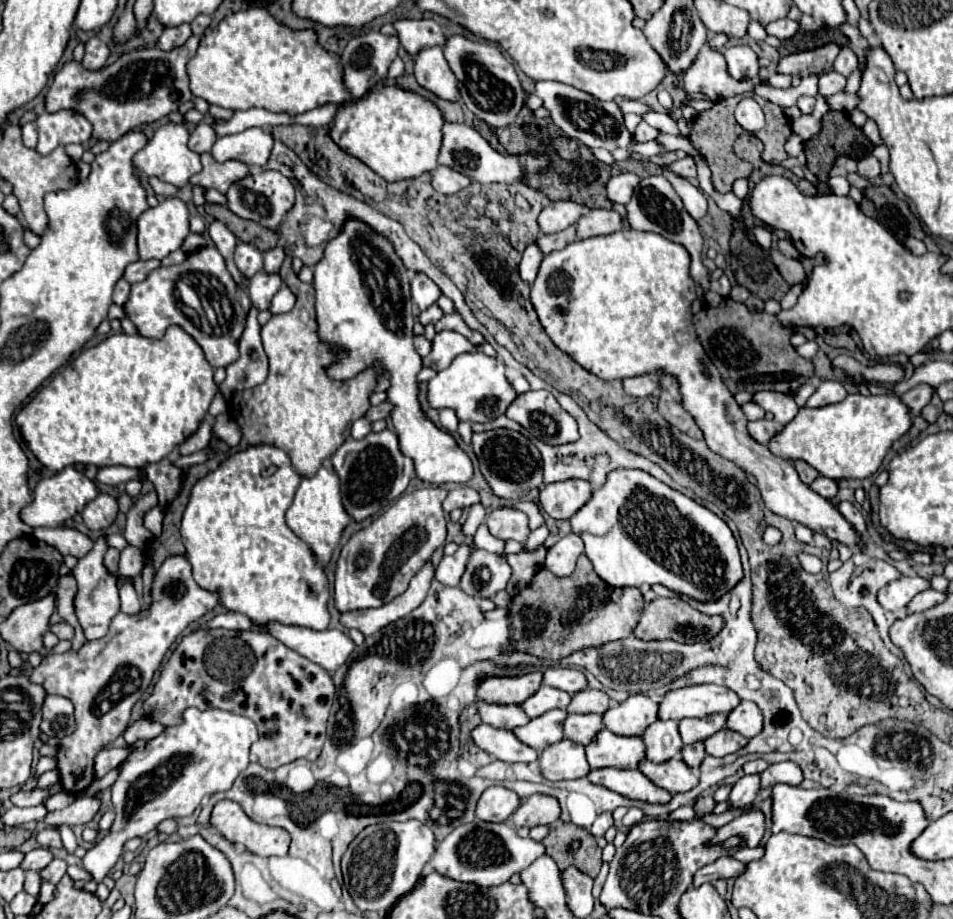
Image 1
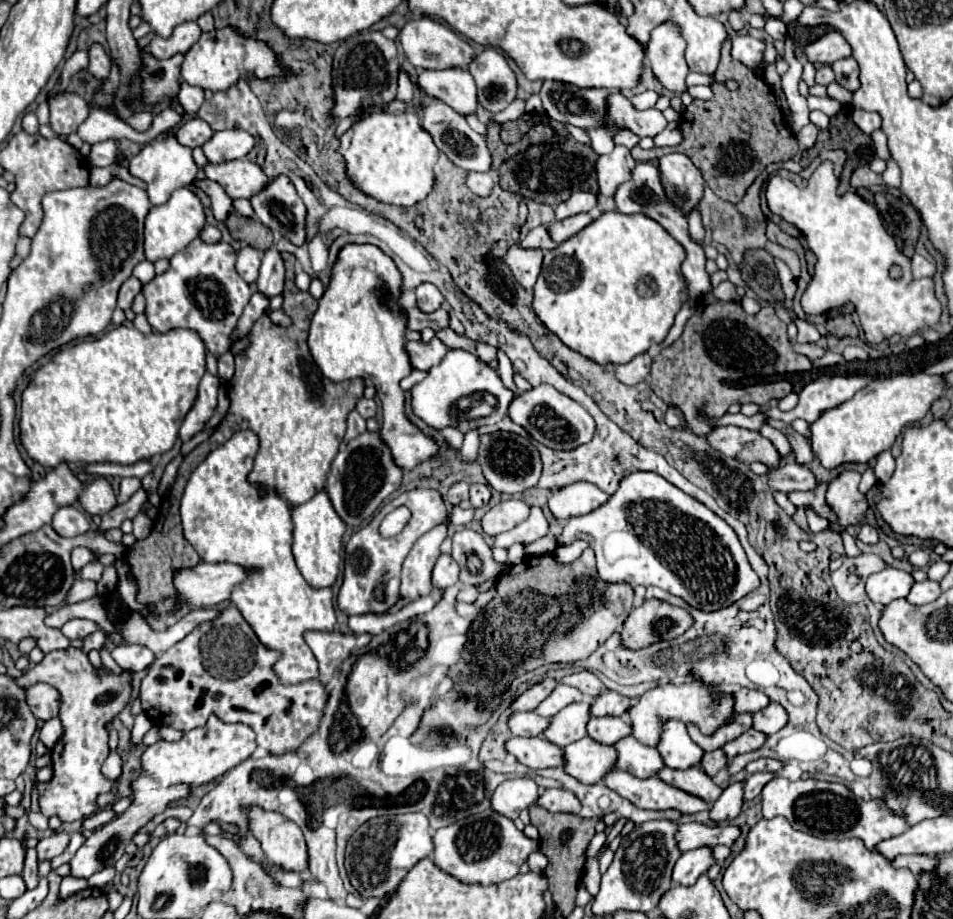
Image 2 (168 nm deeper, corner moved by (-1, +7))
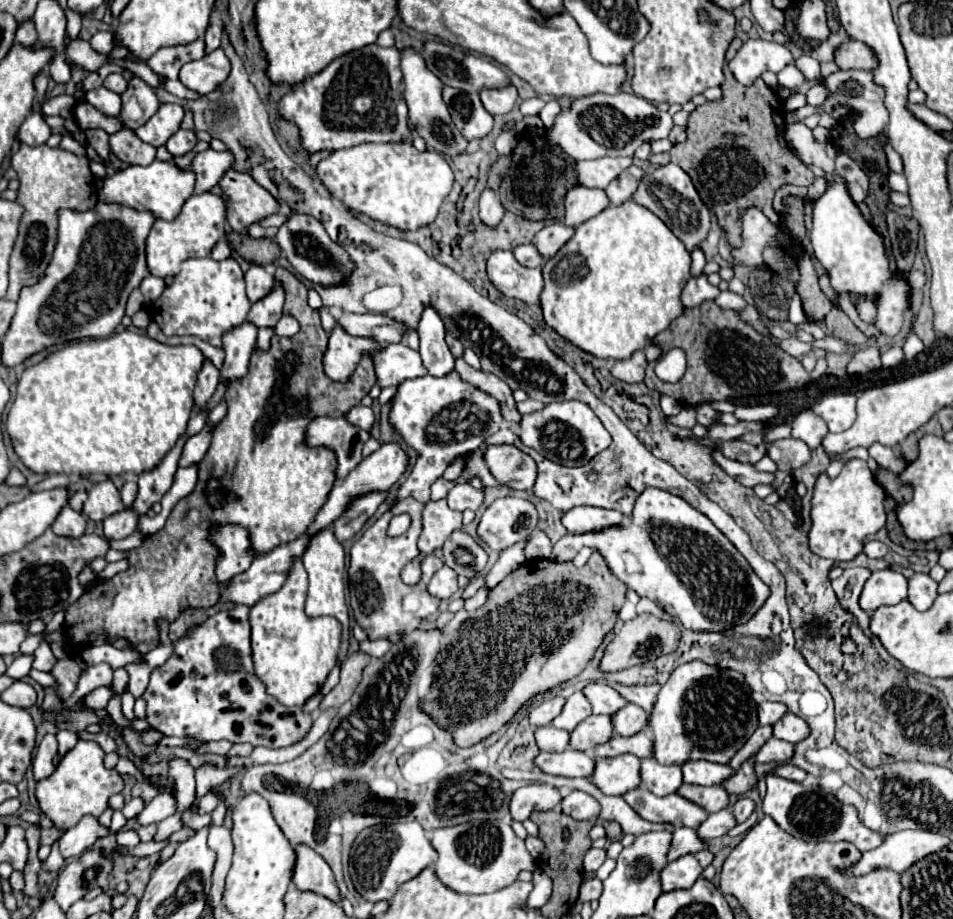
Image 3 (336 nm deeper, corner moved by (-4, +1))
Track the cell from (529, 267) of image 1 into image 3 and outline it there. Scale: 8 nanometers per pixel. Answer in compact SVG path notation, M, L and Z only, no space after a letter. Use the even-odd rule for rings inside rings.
M494 251L488 259L488 277L504 297L536 303L542 291L542 271L520 265L512 251Z

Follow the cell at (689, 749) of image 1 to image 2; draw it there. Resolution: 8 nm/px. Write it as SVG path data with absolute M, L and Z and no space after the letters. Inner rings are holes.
M711 751L711 753L705 753L705 763L703 763L703 769L709 777L715 777L721 769L727 769L729 765L729 759L723 751Z

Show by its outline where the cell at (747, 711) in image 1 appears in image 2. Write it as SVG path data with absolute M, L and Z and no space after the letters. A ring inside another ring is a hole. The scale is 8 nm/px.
M769 703L769 707L765 707L765 711L757 711L757 715L753 715L753 729L765 733L765 735L773 735L779 729L783 729L789 721L787 711L779 705L779 703Z

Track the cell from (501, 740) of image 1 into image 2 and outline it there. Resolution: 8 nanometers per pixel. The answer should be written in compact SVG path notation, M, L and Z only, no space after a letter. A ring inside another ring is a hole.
M511 737L507 743L507 751L513 753L519 763L531 769L545 769L545 767L563 767L563 747L553 745L545 737L541 739L521 739Z

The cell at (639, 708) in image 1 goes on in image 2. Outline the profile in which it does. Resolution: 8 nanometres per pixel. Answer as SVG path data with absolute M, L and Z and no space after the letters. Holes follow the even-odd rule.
M693 679L683 685L667 683L667 685L649 689L629 709L629 717L633 721L633 737L647 747L657 747L661 733L663 733L663 725L669 719L677 719L683 723L695 723L703 735L713 735L721 725L727 725L733 721L735 717L733 707L735 707L733 695L719 691L717 685L707 685L701 679Z

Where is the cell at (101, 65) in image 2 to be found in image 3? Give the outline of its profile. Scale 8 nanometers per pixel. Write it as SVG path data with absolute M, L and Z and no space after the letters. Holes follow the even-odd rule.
M110 73L110 75L104 79L104 87L112 89L112 91L116 91L116 93L124 93L126 85L128 85L126 79L124 79L122 75L118 75L118 73Z

